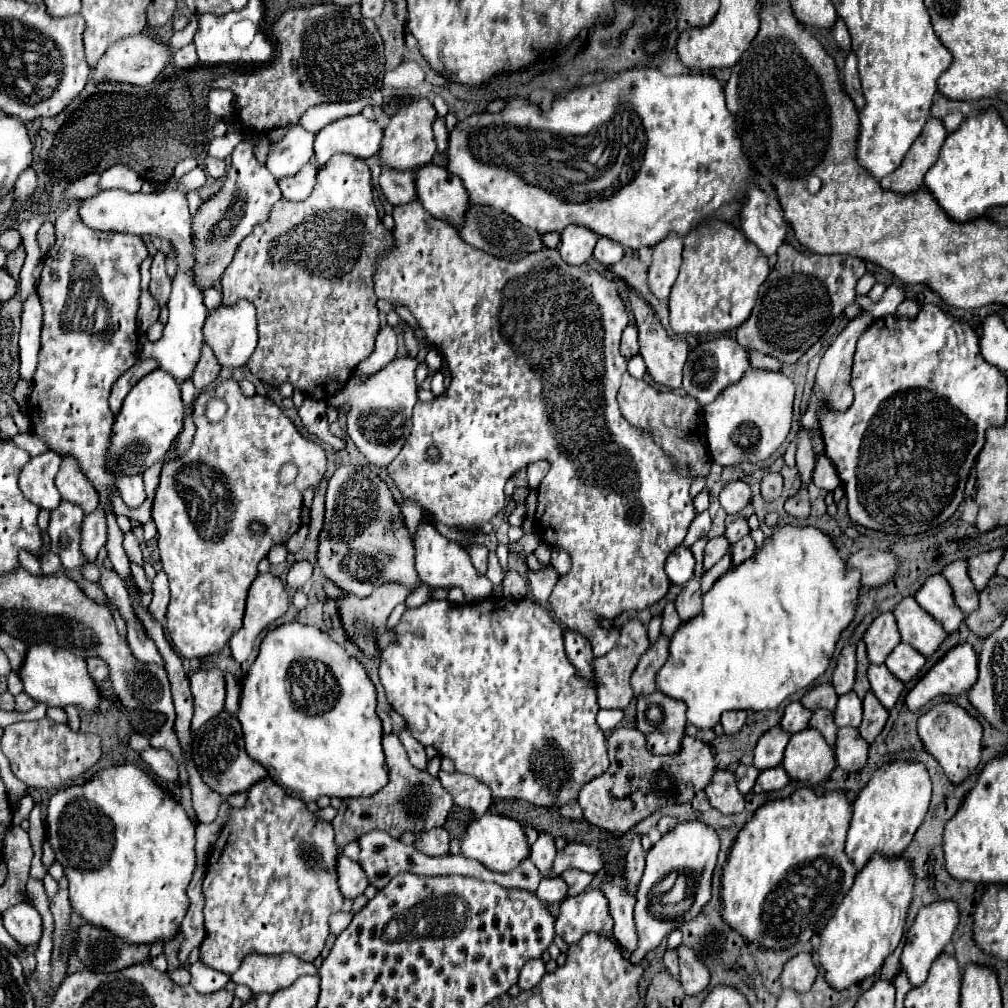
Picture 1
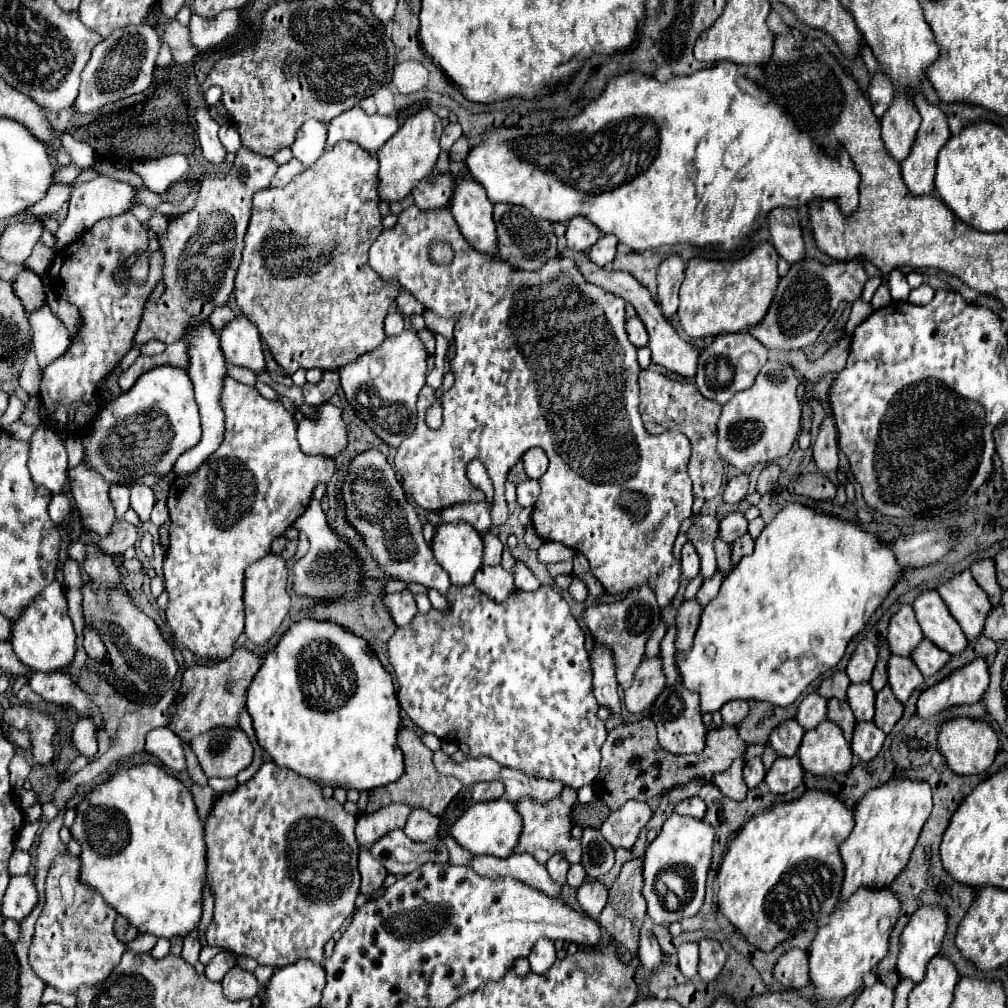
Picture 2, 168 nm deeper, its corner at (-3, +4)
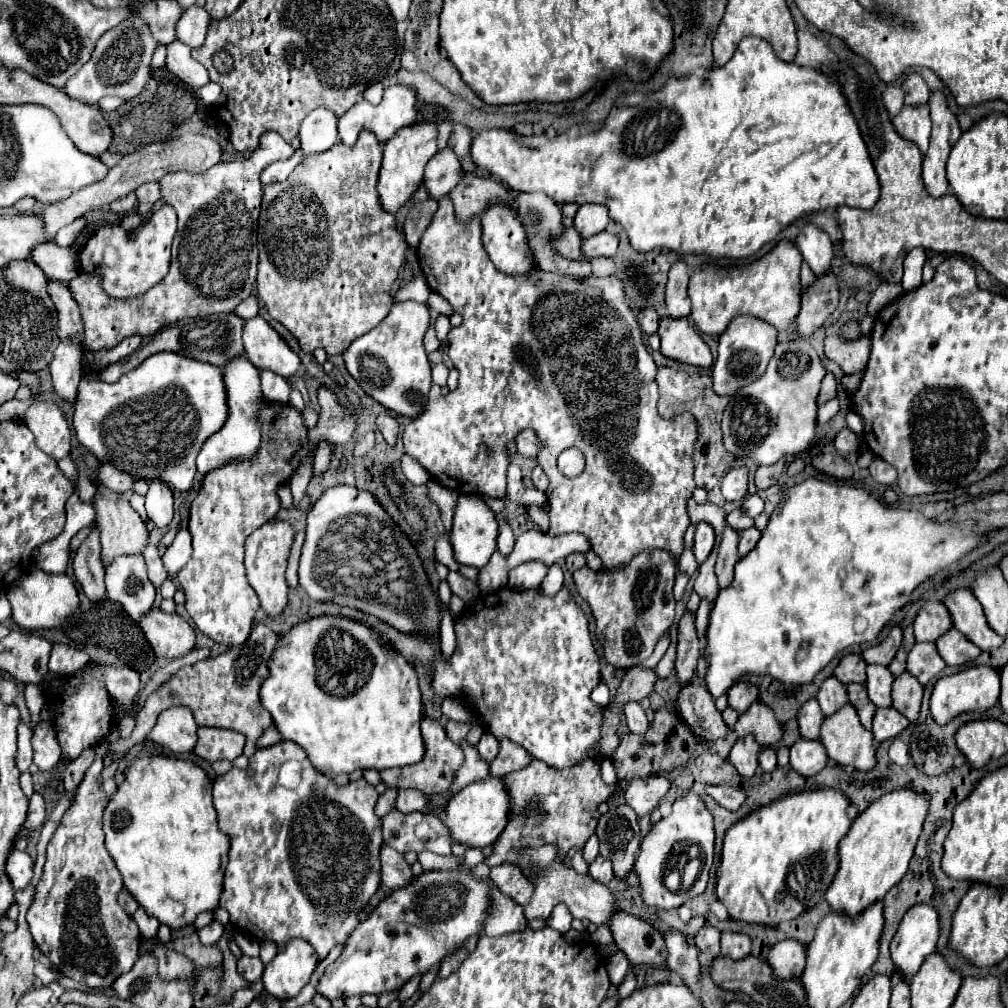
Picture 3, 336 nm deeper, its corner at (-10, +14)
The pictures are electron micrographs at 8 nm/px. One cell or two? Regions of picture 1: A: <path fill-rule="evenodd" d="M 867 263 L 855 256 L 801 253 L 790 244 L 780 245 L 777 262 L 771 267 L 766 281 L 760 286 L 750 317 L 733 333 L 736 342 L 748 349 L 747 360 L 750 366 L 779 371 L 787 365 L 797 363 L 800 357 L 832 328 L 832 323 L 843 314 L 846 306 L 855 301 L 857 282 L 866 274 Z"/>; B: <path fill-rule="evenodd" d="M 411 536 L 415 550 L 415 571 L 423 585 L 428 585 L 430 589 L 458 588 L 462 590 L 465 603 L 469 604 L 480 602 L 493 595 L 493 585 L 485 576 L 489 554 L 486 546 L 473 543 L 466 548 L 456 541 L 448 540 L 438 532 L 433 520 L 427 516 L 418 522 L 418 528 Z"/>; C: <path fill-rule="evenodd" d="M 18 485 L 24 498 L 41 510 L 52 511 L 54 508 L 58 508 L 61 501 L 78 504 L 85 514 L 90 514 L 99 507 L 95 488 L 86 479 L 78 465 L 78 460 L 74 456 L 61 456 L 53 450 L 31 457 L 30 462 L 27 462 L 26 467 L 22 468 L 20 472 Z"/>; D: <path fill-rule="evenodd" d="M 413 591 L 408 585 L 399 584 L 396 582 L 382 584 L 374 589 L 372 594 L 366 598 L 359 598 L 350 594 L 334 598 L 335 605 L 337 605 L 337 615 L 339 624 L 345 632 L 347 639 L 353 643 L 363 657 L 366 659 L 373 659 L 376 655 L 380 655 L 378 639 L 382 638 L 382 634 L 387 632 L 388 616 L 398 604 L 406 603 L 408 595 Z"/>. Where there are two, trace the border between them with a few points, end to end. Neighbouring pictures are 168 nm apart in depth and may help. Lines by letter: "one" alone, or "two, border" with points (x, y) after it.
A: two, border (748, 350), (753, 349), (770, 355), (778, 359), (784, 366)
B: two, border (466, 548), (471, 564), (484, 575)
C: two, border (61, 456), (59, 467), (54, 476), (54, 485), (61, 500)
D: one

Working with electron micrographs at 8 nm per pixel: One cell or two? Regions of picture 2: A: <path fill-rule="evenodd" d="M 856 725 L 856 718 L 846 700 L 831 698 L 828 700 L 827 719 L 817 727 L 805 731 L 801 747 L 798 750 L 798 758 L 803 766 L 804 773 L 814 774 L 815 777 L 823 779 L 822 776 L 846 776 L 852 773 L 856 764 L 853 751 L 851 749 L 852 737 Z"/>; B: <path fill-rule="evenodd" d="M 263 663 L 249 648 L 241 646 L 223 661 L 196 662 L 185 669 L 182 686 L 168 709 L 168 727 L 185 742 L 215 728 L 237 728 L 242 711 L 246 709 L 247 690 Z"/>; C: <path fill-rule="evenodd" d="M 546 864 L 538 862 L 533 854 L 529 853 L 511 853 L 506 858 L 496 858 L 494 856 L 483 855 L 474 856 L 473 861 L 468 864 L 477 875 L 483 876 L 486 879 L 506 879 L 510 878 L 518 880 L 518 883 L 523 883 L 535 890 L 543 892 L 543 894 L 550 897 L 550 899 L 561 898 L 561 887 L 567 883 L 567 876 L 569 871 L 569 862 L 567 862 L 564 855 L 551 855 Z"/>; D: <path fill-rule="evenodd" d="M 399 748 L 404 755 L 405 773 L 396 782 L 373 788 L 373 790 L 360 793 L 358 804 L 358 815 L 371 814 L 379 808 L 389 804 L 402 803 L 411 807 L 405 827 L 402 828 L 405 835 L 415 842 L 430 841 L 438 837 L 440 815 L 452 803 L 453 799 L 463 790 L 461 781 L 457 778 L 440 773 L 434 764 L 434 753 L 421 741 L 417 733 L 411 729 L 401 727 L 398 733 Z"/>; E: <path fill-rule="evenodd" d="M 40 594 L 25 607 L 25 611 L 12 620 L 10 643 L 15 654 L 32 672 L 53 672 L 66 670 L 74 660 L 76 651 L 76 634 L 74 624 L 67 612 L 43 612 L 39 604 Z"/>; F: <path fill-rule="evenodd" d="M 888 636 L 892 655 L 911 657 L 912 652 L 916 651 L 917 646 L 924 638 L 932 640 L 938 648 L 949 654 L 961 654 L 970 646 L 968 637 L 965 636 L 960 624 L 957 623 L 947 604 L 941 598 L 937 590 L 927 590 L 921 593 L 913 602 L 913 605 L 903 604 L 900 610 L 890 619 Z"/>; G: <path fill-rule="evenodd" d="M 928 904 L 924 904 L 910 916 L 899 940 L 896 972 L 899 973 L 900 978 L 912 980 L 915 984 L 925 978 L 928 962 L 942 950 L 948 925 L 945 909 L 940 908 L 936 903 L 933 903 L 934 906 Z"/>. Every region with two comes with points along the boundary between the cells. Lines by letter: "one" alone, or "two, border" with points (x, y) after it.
A: two, border (827, 719), (834, 721), (838, 725), (843, 736), (850, 743)
B: one
C: two, border (546, 864), (545, 867), (548, 873), (561, 885)
D: two, border (412, 809), (414, 807), (423, 807), (439, 817)
E: one
F: two, border (912, 605), (916, 621), (924, 637)
G: one

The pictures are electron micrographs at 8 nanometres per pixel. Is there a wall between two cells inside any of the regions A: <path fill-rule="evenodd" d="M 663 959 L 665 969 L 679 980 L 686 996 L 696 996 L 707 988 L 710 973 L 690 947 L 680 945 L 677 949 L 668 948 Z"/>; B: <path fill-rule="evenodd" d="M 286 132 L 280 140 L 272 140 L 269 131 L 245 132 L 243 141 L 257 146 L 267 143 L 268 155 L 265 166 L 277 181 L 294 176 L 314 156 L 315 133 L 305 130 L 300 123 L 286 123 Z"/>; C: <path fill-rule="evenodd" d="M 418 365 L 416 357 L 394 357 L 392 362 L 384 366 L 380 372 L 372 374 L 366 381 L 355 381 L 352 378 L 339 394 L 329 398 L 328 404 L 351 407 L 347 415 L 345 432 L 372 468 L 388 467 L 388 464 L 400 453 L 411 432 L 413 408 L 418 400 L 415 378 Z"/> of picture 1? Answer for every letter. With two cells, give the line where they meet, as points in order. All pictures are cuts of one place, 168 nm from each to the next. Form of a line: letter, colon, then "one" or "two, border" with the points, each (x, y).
A: two, border (677, 949), (678, 964), (678, 978)
B: one
C: one

